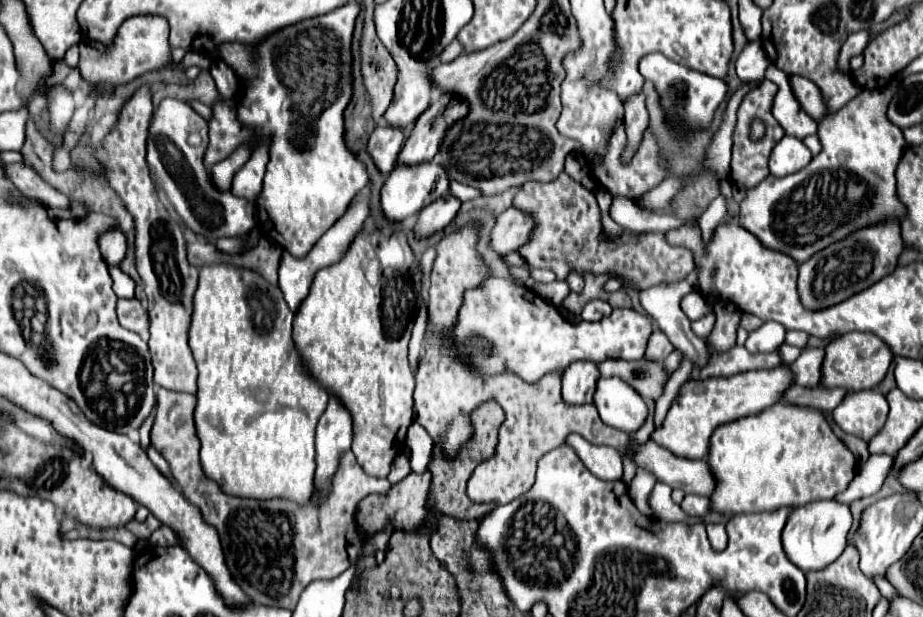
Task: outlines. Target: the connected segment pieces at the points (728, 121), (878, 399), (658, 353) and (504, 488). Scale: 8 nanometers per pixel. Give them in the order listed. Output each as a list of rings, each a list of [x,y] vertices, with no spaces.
[[[742,83],[738,87],[738,91],[728,99],[720,129],[712,135],[710,145],[706,147],[704,165],[706,165],[706,169],[714,171],[714,175],[718,179],[724,179],[730,171],[730,149],[732,149],[732,133],[734,133],[734,127],[736,127],[736,111],[738,111],[744,95],[748,91],[752,91],[754,87],[756,85],[752,85],[752,83]]]
[[[858,391],[848,393],[846,399],[832,411],[836,425],[850,435],[870,441],[878,431],[882,431],[888,415],[886,397],[878,391]]]
[[[654,331],[650,341],[648,341],[648,349],[646,349],[646,357],[658,361],[660,357],[666,359],[672,353],[674,345],[666,339],[666,335],[662,335],[662,331]]]
[[[468,223],[462,229],[442,237],[442,241],[436,245],[438,255],[432,267],[428,291],[428,327],[422,343],[422,355],[416,367],[414,417],[416,423],[420,423],[430,433],[434,443],[442,445],[448,457],[454,457],[458,449],[472,437],[470,411],[488,399],[498,401],[506,413],[506,421],[500,427],[496,455],[474,469],[468,481],[468,497],[476,503],[496,501],[504,505],[530,491],[530,487],[534,485],[538,459],[546,451],[562,445],[570,433],[578,433],[594,445],[614,447],[616,451],[622,451],[628,445],[630,437],[624,431],[604,425],[594,405],[564,403],[560,395],[562,371],[544,375],[538,383],[526,383],[512,371],[484,375],[468,355],[462,355],[458,351],[460,345],[470,347],[470,339],[458,341],[454,335],[464,291],[468,287],[480,287],[490,277],[486,263],[476,251],[476,243],[478,225]]]

